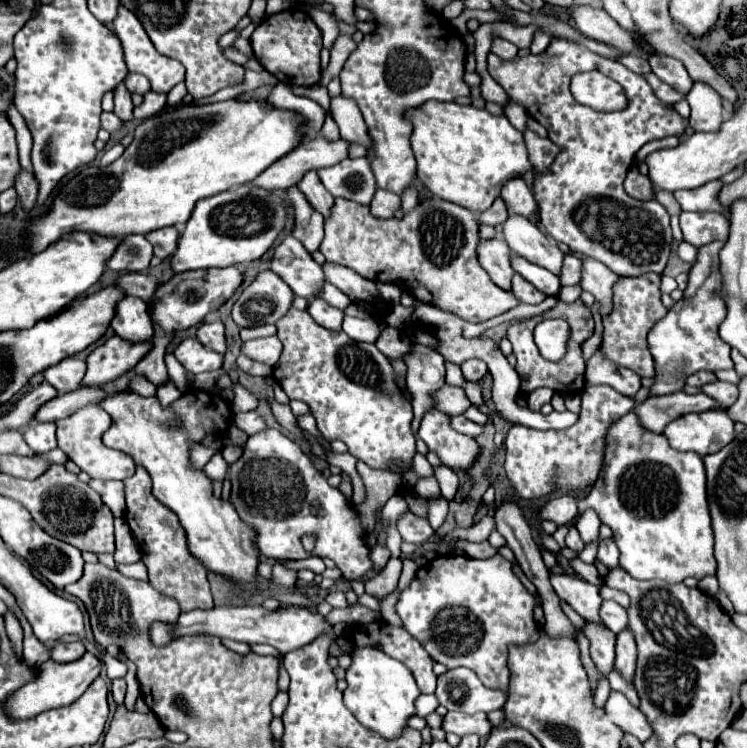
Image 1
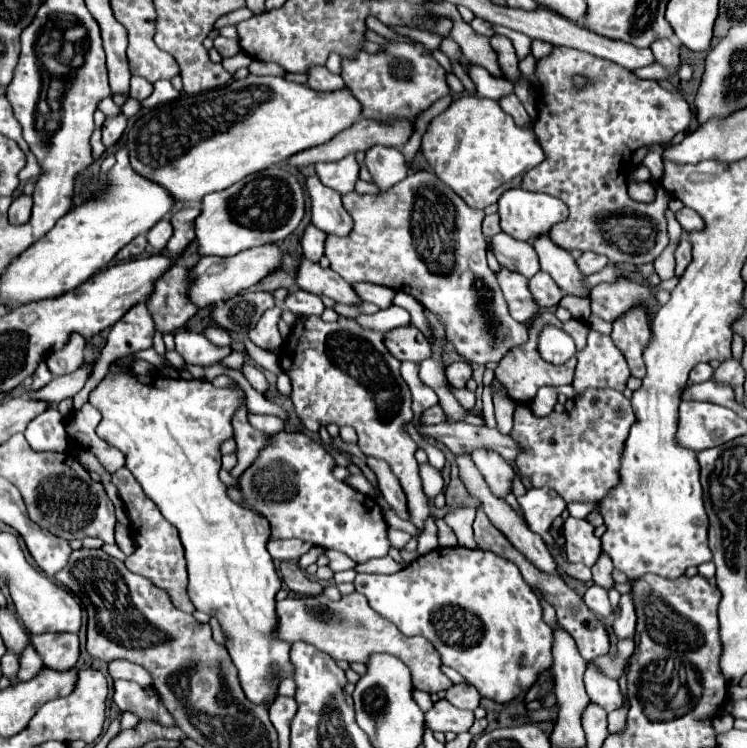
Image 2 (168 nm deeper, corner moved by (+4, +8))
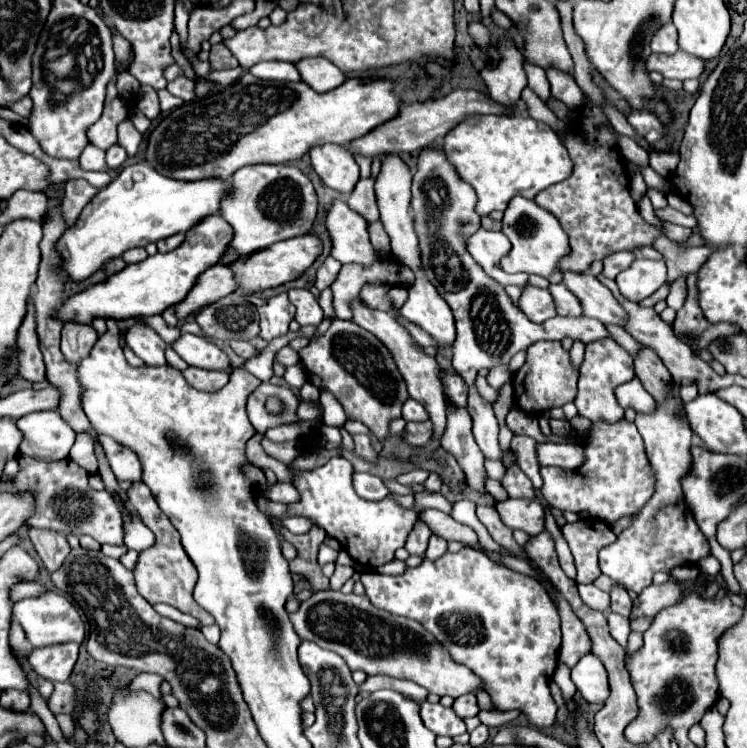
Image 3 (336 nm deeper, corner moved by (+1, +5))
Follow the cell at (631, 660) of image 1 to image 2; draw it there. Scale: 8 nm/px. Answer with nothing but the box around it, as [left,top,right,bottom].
[614,593,636,639]

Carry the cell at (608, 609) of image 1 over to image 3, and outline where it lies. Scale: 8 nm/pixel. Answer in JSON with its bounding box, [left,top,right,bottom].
[579,584,611,612]

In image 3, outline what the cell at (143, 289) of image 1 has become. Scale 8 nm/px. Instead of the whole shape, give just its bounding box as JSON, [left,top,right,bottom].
[173,264,237,320]

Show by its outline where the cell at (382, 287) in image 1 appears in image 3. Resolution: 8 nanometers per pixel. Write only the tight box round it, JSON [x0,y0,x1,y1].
[486,365,511,389]

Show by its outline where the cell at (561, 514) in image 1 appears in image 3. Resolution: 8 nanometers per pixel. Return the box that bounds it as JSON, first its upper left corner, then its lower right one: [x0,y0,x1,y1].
[497,498,545,536]

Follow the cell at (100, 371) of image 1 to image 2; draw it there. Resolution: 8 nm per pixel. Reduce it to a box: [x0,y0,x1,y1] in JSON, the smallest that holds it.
[30,367,92,407]

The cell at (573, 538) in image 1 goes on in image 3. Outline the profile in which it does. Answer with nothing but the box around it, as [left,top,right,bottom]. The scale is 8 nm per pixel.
[563,518,617,584]

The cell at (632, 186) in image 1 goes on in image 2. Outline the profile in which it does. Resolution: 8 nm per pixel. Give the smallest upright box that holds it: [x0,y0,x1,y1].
[628,181,656,203]

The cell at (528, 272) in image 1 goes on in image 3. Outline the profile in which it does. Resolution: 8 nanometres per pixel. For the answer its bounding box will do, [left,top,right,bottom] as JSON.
[469,228,529,286]

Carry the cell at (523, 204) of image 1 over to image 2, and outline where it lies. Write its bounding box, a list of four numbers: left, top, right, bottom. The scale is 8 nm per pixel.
[498,187,568,243]

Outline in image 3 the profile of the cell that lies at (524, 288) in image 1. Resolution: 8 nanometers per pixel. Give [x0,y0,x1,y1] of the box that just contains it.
[547,284,581,316]

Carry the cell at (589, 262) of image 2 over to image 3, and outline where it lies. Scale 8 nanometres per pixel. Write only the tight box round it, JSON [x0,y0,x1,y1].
[603,252,635,278]

